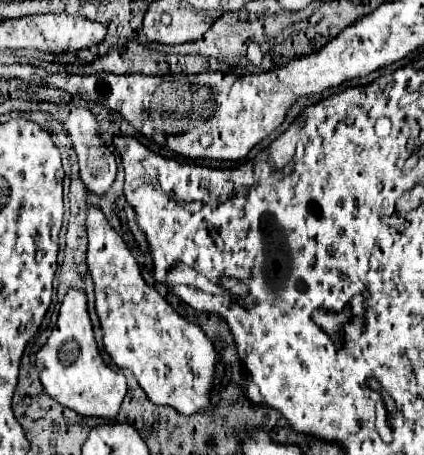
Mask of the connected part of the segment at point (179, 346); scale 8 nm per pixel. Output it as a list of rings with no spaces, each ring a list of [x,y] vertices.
[[[98,205],[86,211],[88,233],[88,269],[94,279],[96,313],[104,329],[104,349],[120,369],[130,369],[148,399],[156,405],[168,405],[182,415],[194,415],[210,409],[212,379],[220,355],[206,333],[186,321],[172,305],[138,275],[140,267],[124,245],[122,237],[110,227]]]

